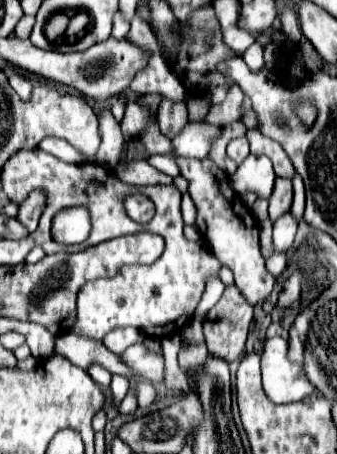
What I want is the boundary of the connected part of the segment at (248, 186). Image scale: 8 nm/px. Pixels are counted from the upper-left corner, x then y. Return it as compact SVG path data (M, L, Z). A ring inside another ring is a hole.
M249 155L231 175L231 187L237 193L253 191L259 199L267 199L273 191L275 171L265 155Z

